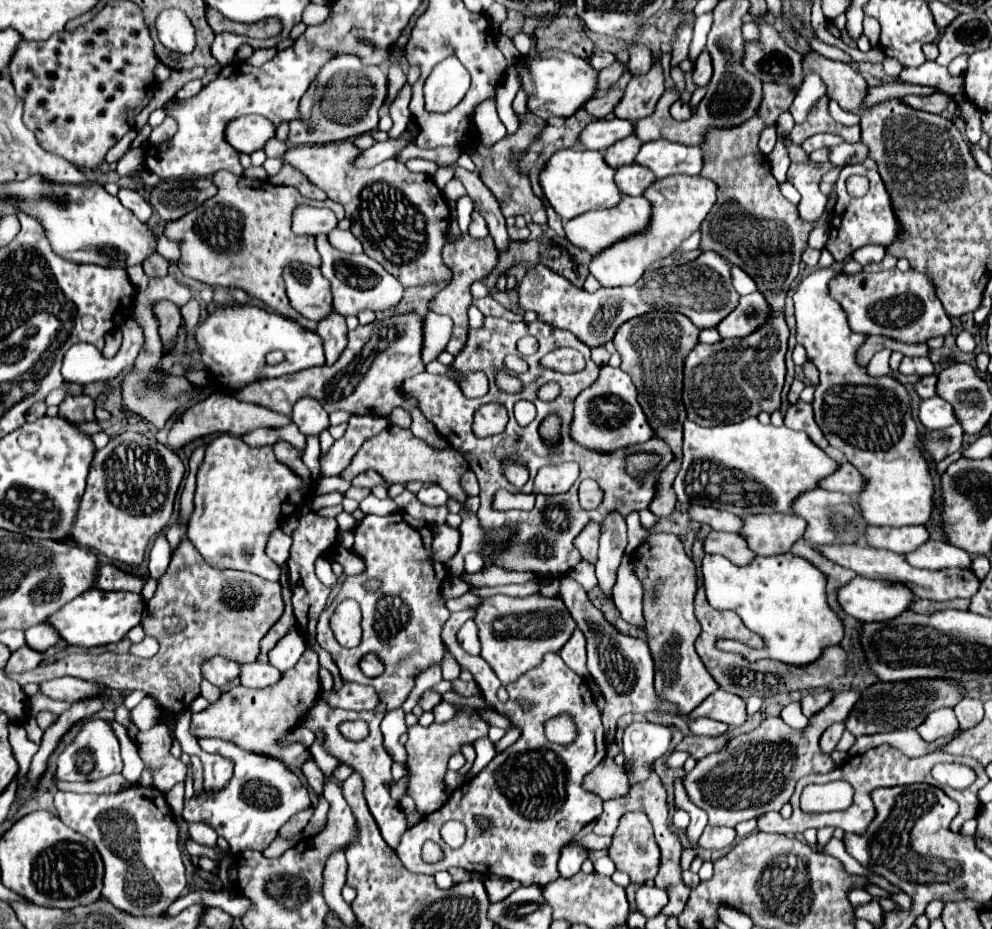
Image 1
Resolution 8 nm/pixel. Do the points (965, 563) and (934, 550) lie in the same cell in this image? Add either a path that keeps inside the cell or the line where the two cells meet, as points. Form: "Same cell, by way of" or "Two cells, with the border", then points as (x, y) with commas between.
Same cell, by way of (952, 554)

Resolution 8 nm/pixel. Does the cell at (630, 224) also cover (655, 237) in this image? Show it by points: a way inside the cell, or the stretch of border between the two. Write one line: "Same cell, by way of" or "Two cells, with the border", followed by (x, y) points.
Two cells, with the border (614, 247), (617, 243), (624, 242), (625, 239), (634, 238), (638, 234), (644, 234), (644, 232), (648, 230), (649, 223), (652, 219), (652, 205)

